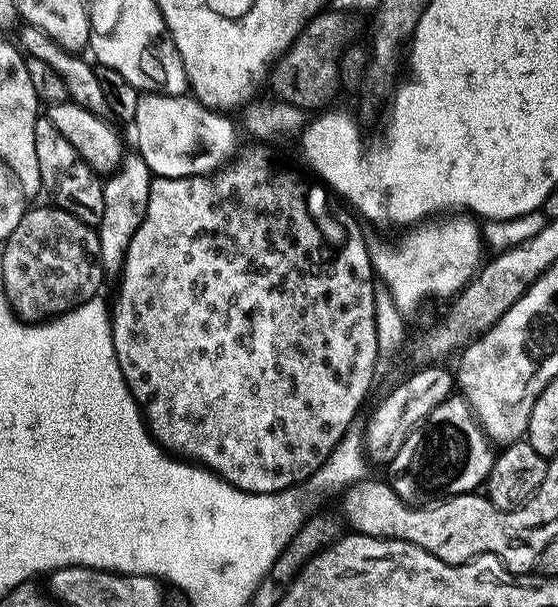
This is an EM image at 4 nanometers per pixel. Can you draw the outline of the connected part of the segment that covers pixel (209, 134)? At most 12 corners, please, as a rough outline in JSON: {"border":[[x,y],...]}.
{"border":[[188,93],[141,94],[135,150],[153,176],[211,176],[238,127]]}

